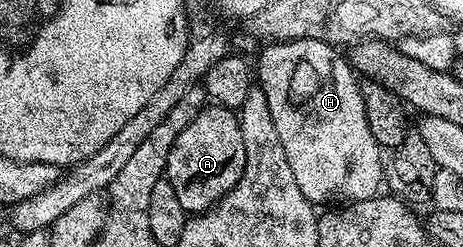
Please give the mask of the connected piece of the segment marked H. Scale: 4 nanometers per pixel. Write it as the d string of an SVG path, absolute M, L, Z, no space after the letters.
M297 38L294 40L275 40L259 54L259 66L257 62L257 82L265 92L269 100L269 112L273 116L273 124L277 124L277 136L281 136L281 148L285 148L285 156L289 160L289 168L293 168L293 176L297 176L297 188L307 197L308 202L320 204L346 204L349 202L360 202L376 197L380 193L381 183L385 178L385 162L379 153L381 147L376 142L373 132L369 132L369 120L365 120L365 104L361 100L359 91L360 79L357 77L355 70L348 62L348 59L338 54L334 45L326 42L319 42L315 38Z

